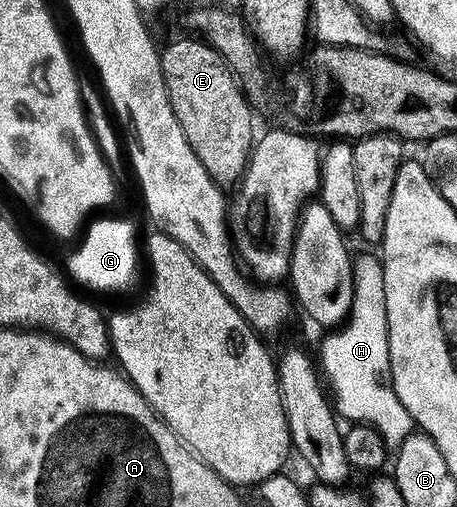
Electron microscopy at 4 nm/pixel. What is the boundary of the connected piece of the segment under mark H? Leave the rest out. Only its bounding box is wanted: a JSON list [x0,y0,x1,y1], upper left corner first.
[320,255,415,447]

